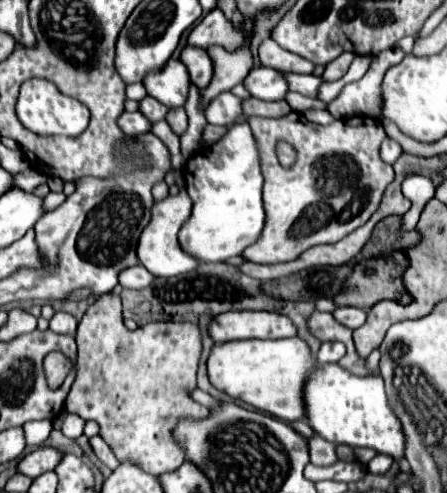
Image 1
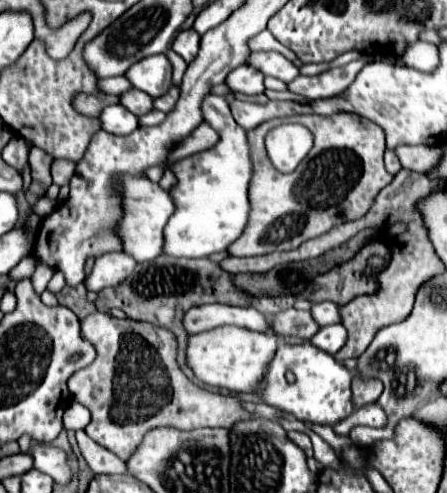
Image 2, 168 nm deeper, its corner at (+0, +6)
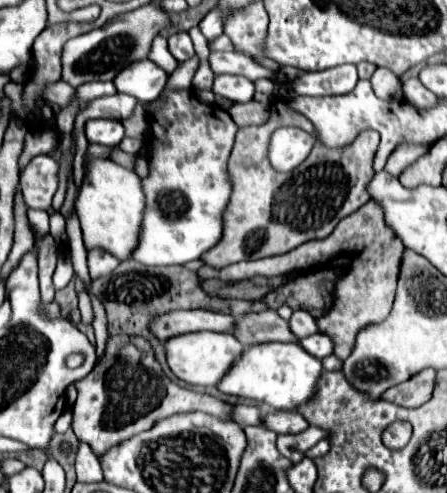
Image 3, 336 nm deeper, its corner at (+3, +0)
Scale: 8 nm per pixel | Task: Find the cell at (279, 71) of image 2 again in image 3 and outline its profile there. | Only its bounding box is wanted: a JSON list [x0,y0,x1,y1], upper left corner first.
[207,52,273,82]

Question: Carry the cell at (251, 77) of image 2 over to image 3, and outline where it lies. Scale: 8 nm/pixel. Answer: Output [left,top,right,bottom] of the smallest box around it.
[213,76,255,102]

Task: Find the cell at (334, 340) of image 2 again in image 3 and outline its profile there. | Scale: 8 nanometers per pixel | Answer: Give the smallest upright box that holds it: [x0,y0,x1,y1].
[301,334,333,358]

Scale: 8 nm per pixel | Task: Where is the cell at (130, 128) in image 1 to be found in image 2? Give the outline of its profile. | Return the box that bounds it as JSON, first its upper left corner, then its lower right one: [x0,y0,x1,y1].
[102,104,138,134]

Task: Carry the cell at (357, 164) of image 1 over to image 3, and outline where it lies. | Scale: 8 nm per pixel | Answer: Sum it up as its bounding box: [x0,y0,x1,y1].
[201,98,379,268]

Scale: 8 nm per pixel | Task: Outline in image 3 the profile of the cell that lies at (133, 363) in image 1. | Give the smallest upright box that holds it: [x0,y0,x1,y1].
[73,336,229,456]

